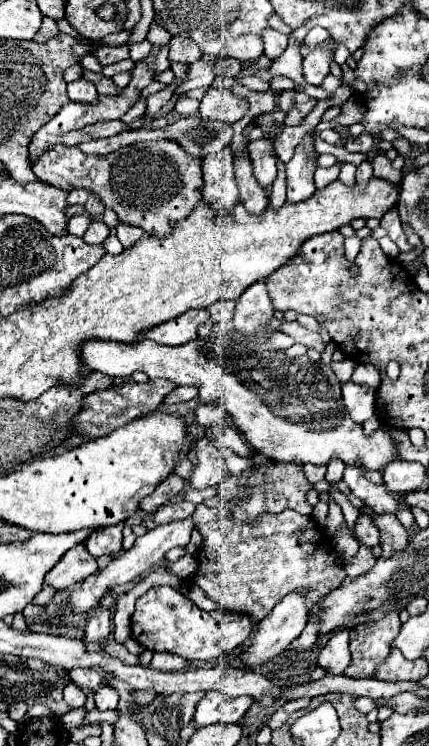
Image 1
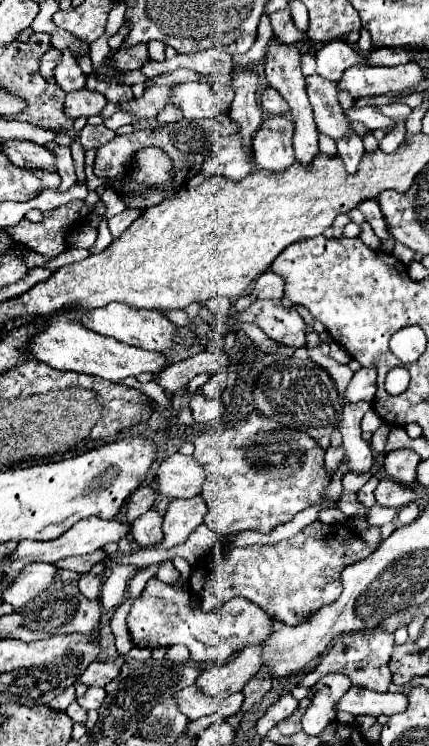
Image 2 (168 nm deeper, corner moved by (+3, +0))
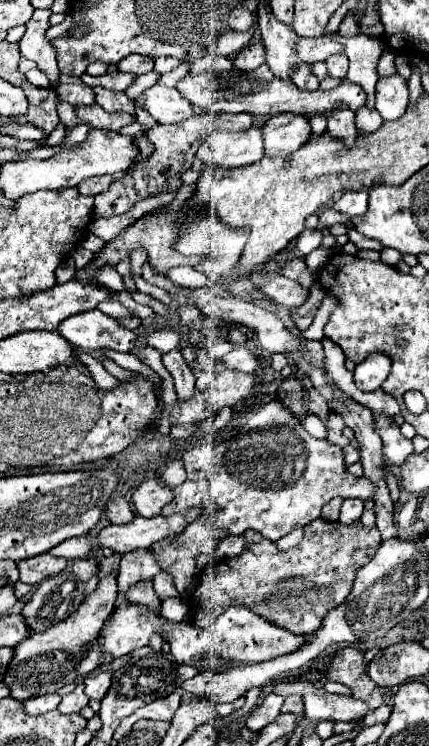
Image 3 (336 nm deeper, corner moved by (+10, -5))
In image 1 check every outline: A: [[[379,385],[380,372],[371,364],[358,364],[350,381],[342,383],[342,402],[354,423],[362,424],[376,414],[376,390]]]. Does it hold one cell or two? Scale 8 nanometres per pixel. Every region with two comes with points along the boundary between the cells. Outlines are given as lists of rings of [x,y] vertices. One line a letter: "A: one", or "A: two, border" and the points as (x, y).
A: two, border (350, 381), (372, 386), (376, 389)

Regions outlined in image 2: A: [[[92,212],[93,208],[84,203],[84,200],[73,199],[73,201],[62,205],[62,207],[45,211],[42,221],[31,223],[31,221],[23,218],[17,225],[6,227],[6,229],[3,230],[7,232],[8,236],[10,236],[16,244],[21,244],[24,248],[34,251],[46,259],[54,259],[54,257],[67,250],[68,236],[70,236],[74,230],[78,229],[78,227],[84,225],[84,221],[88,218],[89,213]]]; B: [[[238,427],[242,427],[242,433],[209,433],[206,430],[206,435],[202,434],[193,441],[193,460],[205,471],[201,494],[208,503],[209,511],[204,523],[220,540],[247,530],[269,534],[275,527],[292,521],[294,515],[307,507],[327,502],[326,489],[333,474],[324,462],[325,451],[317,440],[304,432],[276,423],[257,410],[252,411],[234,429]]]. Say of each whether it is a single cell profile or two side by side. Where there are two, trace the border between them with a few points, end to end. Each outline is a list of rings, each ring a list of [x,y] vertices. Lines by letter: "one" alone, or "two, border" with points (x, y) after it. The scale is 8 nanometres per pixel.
A: one
B: one

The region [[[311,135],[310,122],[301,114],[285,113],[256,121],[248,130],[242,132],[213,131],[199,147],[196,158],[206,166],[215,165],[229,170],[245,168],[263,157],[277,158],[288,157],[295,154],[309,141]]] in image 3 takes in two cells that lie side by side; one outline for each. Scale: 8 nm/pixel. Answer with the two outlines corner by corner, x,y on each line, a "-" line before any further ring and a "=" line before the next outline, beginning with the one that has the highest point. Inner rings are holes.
301,114
272,116
261,125
264,157
271,159
295,154
312,137
310,122
=
261,122
242,132
213,131
199,147
196,158
206,166
229,170
245,168
264,157

